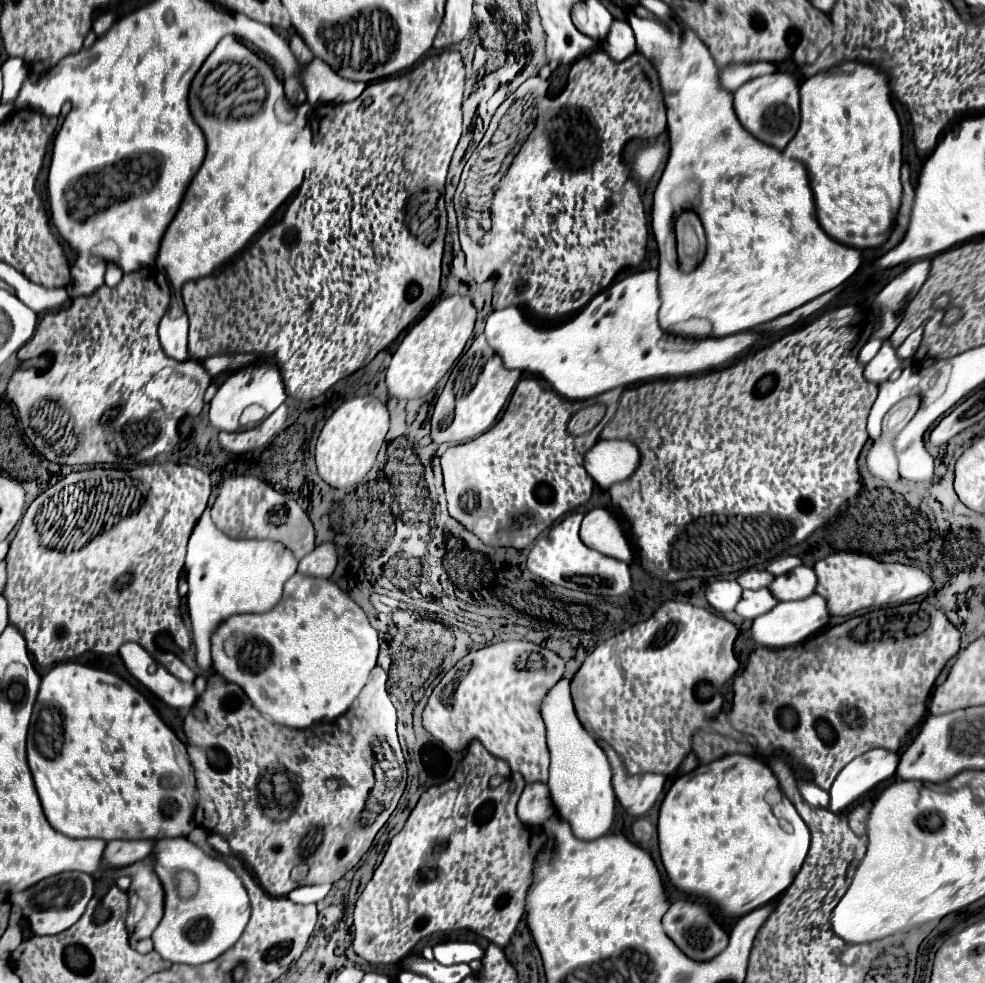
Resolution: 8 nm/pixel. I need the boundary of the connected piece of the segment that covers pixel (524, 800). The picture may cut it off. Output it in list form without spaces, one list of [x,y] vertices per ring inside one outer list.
[[[532,782],[524,788],[518,800],[518,818],[528,826],[544,824],[550,814],[554,814],[554,804],[550,800],[548,786],[544,782]]]

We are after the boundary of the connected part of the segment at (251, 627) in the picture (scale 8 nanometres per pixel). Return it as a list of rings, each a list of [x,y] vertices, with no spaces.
[[[294,574],[280,604],[264,614],[236,614],[212,636],[212,668],[228,682],[238,684],[252,706],[272,722],[288,728],[308,728],[314,722],[330,722],[344,714],[364,688],[378,656],[378,634],[370,626],[364,610],[334,582]]]

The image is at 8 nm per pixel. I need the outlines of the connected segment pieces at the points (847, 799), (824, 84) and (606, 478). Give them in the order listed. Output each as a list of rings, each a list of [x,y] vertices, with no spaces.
[[[874,748],[866,754],[854,758],[834,780],[830,788],[830,808],[832,812],[846,810],[854,800],[872,790],[876,784],[892,778],[896,774],[900,756],[886,748]]]
[[[846,62],[842,66],[856,66],[852,72],[840,68],[820,72],[808,78],[800,88],[800,110],[802,122],[796,136],[782,150],[784,158],[798,160],[806,166],[810,188],[814,192],[816,216],[822,230],[846,246],[866,250],[880,248],[892,232],[894,218],[900,208],[902,184],[900,184],[900,166],[902,166],[902,128],[900,120],[890,104],[890,88],[886,76],[874,66],[860,62]]]
[[[598,440],[586,454],[584,468],[604,490],[628,478],[640,462],[638,448],[628,440]]]

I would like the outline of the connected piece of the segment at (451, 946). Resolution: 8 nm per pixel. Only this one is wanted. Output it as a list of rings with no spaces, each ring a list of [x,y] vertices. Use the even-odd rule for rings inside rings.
[[[442,942],[434,946],[434,958],[446,966],[470,964],[472,960],[484,958],[484,948],[472,942]]]

